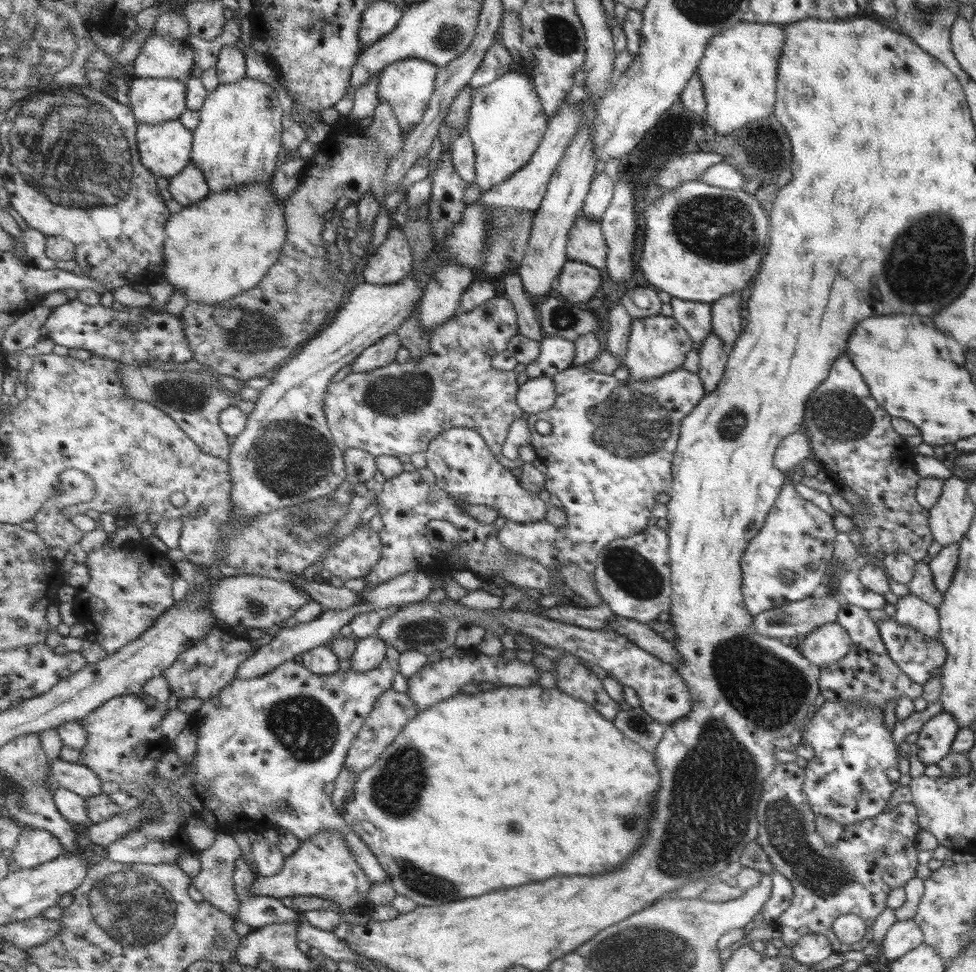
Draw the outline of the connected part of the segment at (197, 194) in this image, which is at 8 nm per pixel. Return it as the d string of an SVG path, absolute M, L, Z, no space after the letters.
M193 160L178 176L171 178L168 191L181 206L188 207L207 197L211 192L204 171Z

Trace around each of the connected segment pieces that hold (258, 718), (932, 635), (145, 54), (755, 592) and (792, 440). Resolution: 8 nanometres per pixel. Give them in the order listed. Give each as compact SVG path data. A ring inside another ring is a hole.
M387 643L386 659L383 660L383 663L377 670L371 672L357 672L353 670L345 672L345 670L339 669L335 674L319 675L315 674L315 672L311 672L311 670L302 663L298 664L293 660L285 662L281 667L277 667L275 670L268 672L259 678L253 678L251 680L235 678L234 682L227 684L227 686L223 688L219 693L219 696L204 701L201 708L192 715L191 724L196 727L197 732L199 732L196 743L197 753L193 757L195 760L193 769L185 770L183 775L181 775L177 781L167 780L167 778L161 778L161 776L157 775L157 777L152 778L153 784L171 788L171 790L173 790L173 795L180 802L183 801L192 805L193 815L196 818L204 821L207 826L211 826L216 832L221 831L225 826L229 826L229 828L239 828L239 830L243 830L243 828L253 828L253 830L259 834L265 832L265 830L278 831L279 828L285 828L300 841L309 840L309 838L313 838L315 834L321 834L321 832L337 832L337 834L341 834L341 836L347 840L349 850L355 854L355 860L361 864L361 868L365 870L365 874L367 874L369 880L375 883L387 881L387 879L389 879L387 871L381 866L379 859L377 859L375 853L367 846L367 843L345 820L343 812L339 811L339 809L335 810L335 805L332 802L333 797L325 792L325 786L327 786L329 782L335 782L339 778L342 768L346 764L346 758L347 755L349 755L354 740L357 738L359 731L363 728L365 719L369 716L369 713L371 713L371 709L373 709L375 703L377 703L379 695L383 695L385 694L385 691L391 689L395 674L400 672L399 662L401 654L402 653L398 648Z
M908 594L898 598L893 620L901 626L909 626L927 640L935 640L938 635L938 612L933 606Z
M159 36L149 37L145 41L139 57L134 60L131 68L135 77L141 79L163 78L187 81L197 73L194 53L186 48L185 40L160 38Z
M790 479L785 481L761 528L742 553L739 569L742 570L741 592L747 612L755 616L769 608L813 598L825 580L826 565L832 561L836 534L832 516L799 496ZM783 570L793 574L791 582L787 582L787 578L783 580Z
M802 430L784 436L772 456L773 465L782 473L790 474L803 458L812 457L807 434Z

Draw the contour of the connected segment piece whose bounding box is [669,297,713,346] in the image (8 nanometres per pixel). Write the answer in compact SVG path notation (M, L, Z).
M672 297L669 302L673 317L690 333L691 340L697 346L713 330L709 326L709 303L695 302Z

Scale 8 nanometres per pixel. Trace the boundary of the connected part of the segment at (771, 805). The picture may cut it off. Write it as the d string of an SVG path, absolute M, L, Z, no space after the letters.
M775 761L773 771L763 777L763 781L761 781L761 792L755 812L758 825L754 841L763 849L772 868L783 874L792 886L790 903L775 922L775 927L781 932L779 939L784 946L792 947L800 936L810 933L821 934L827 938L834 952L861 950L861 948L843 946L843 943L839 942L831 932L831 923L835 917L842 914L857 915L864 920L867 928L863 940L859 940L853 946L867 946L871 943L872 932L870 928L879 912L886 907L887 893L903 886L910 878L915 877L915 868L918 865L915 834L920 829L916 821L917 809L913 804L901 802L889 811L885 808L873 818L845 824L835 844L827 846L815 830L815 815L811 812L808 799L801 790L801 783L803 783L803 768L794 762Z

